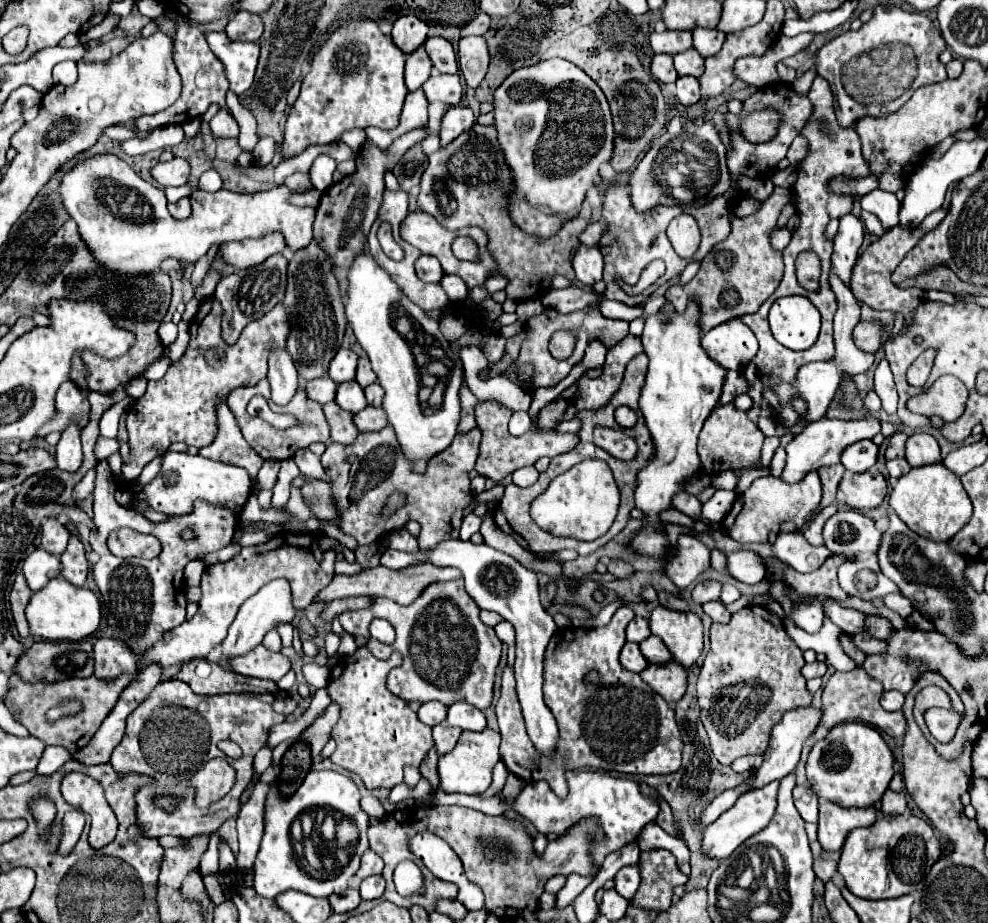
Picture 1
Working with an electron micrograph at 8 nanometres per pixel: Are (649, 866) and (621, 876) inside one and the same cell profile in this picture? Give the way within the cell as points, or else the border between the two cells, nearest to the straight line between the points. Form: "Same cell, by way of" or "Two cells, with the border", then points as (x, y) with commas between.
Two cells, with the border (631, 902), (631, 900), (634, 898), (634, 895), (636, 894), (636, 891), (638, 891), (638, 887), (641, 883), (639, 862)

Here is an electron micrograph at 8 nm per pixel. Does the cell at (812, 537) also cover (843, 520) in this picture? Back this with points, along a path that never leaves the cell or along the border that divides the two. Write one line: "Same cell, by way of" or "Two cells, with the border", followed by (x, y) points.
Two cells, with the border (825, 546), (823, 536), (824, 525), (826, 524), (826, 521), (828, 521), (830, 517), (833, 517), (839, 510)

